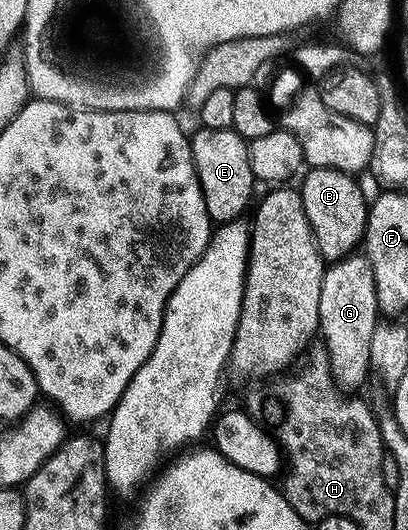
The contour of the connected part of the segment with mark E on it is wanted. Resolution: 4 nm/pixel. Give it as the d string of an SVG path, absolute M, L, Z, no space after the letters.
M200 126L196 135L190 136L191 156L195 172L201 185L201 193L205 197L205 209L209 213L212 224L222 225L234 223L240 218L243 210L253 203L251 194L257 188L257 180L253 169L249 169L248 140L232 131L231 128L209 129Z

